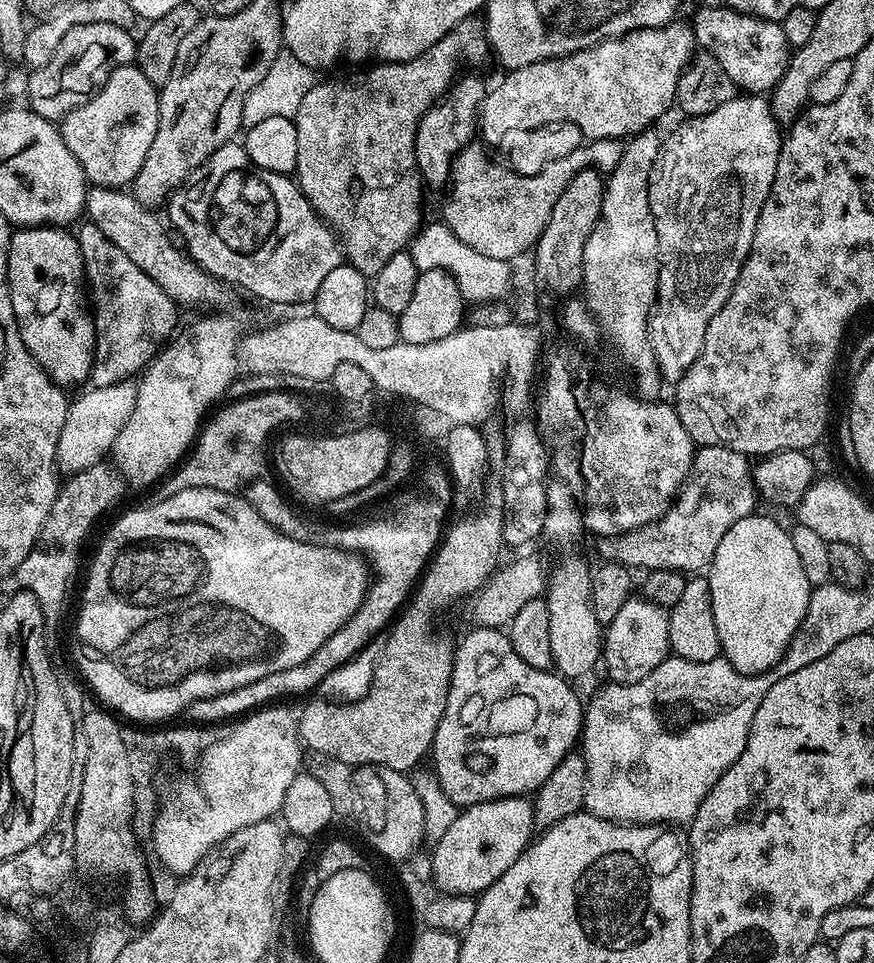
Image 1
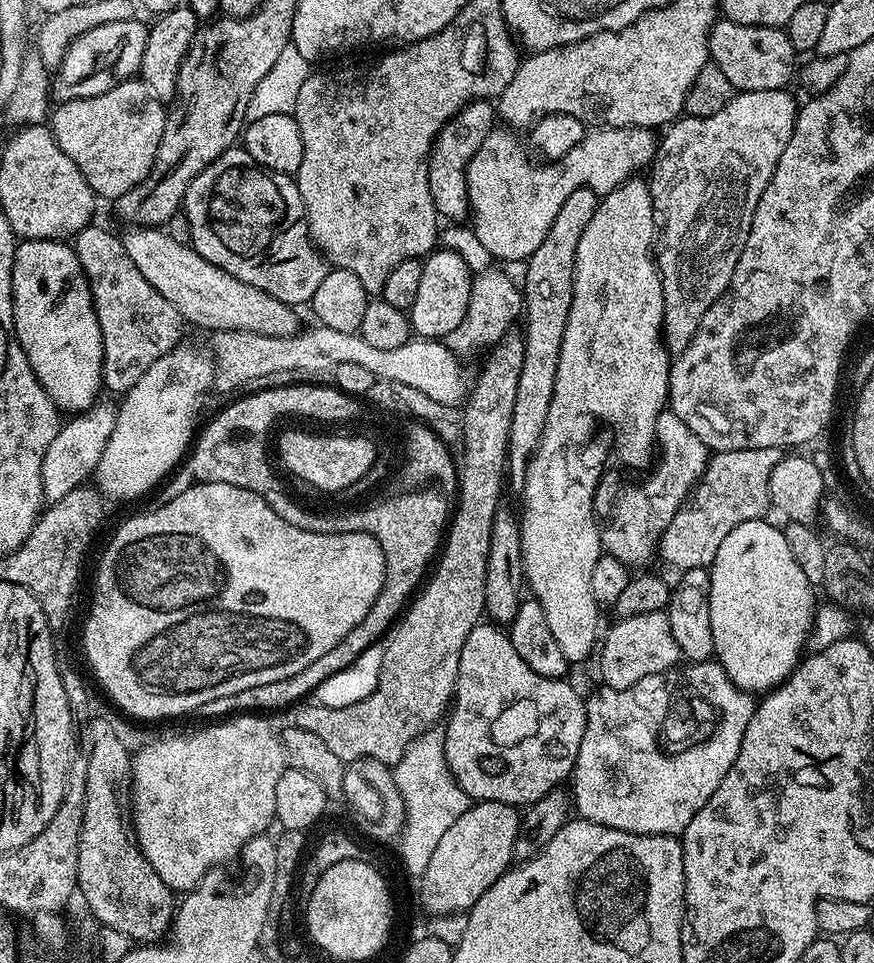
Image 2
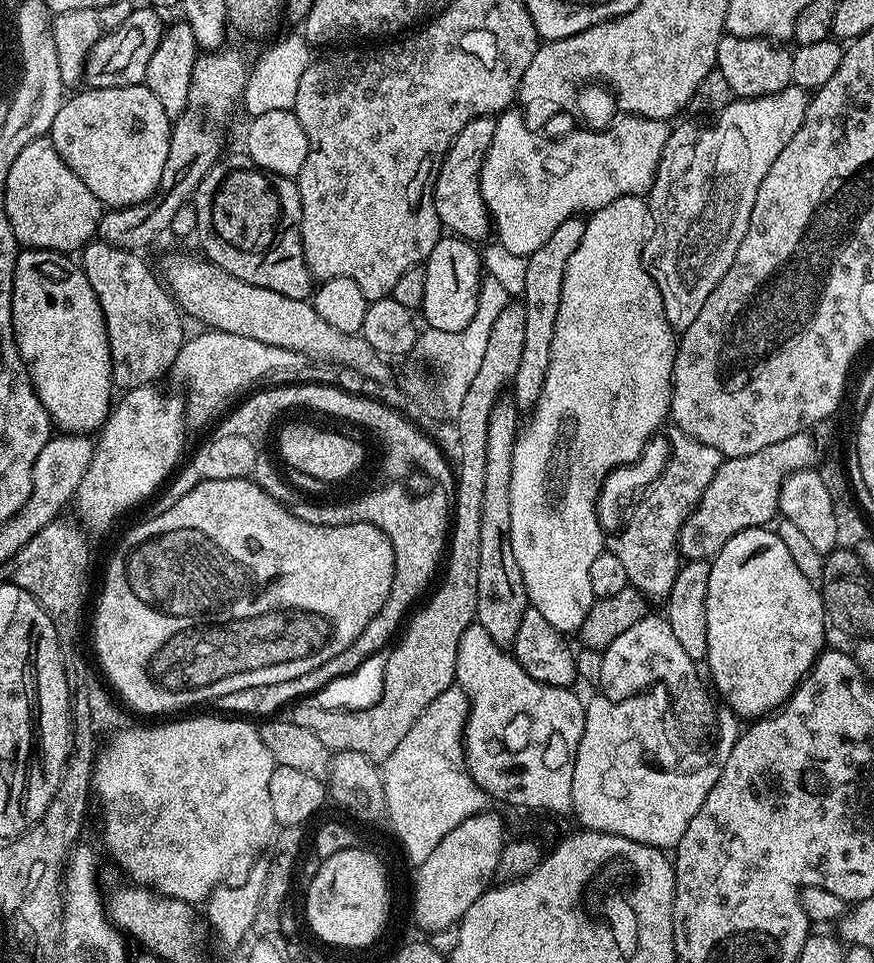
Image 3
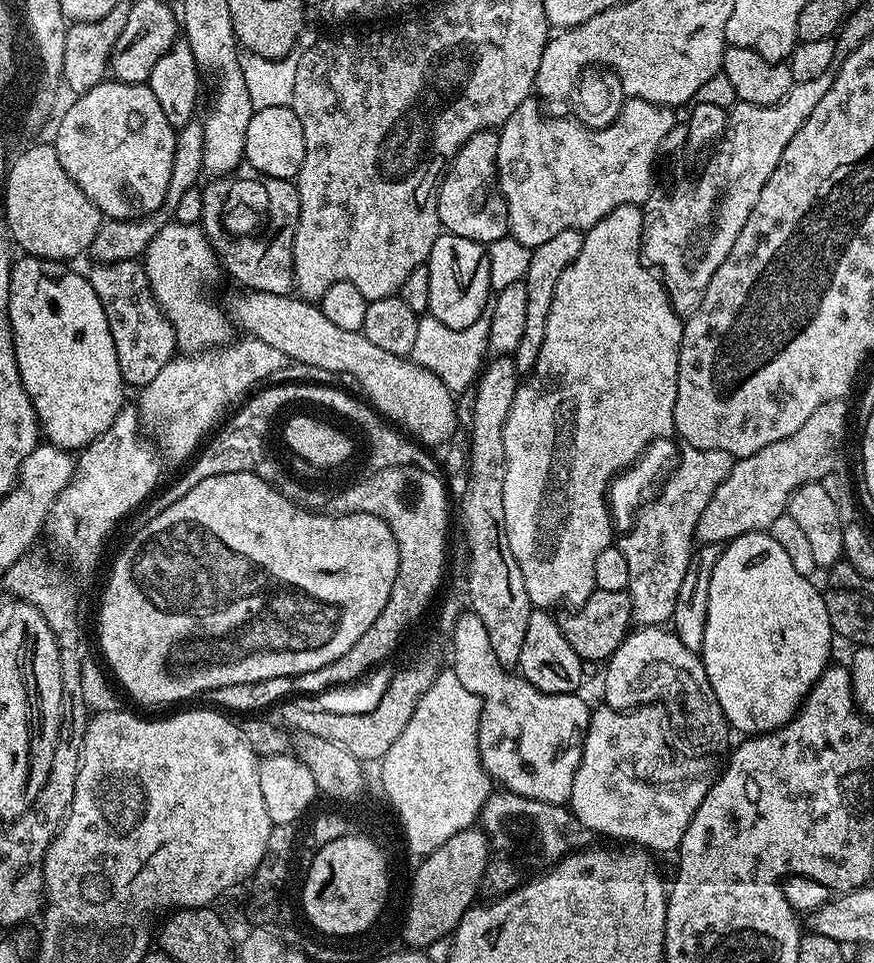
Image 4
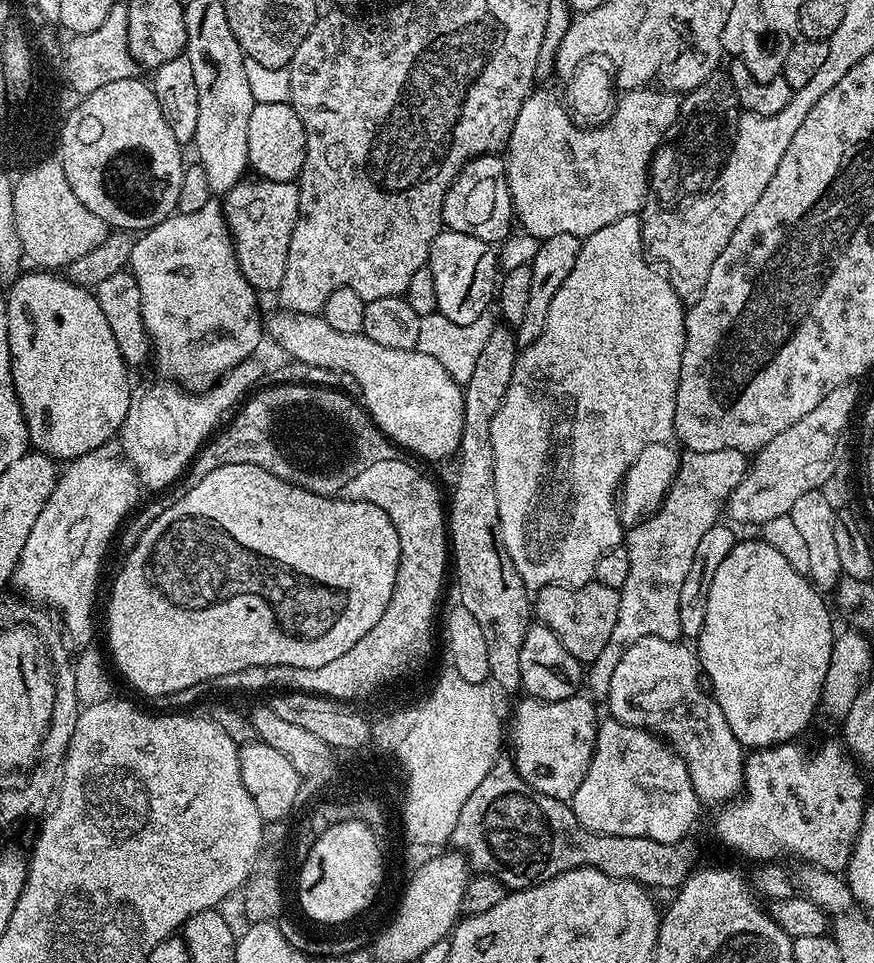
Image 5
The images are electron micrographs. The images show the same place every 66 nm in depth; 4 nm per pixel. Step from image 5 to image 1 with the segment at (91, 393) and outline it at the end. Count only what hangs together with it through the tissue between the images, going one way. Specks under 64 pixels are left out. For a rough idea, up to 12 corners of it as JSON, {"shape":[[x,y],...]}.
{"shape":[[60,226],[17,227],[8,289],[53,382],[92,374],[84,260]]}

